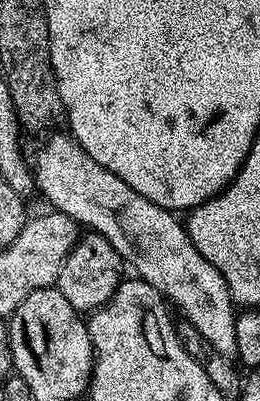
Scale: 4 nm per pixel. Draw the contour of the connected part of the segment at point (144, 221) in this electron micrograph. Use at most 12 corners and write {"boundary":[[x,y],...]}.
{"boundary":[[73,137],[34,182],[236,360],[229,284],[173,211]]}

